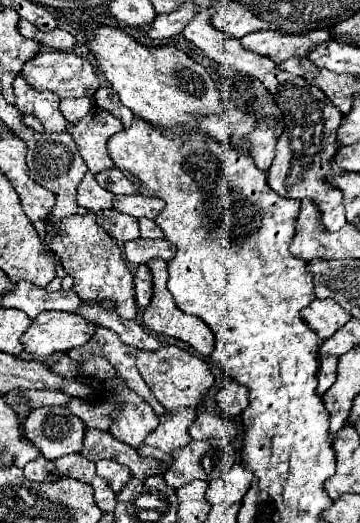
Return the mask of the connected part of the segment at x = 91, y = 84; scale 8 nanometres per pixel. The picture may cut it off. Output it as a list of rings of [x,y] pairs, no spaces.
[[[39,52],[31,60],[27,60],[21,68],[21,76],[35,86],[35,90],[49,90],[63,98],[81,98],[81,96],[93,96],[99,88],[99,80],[93,72],[93,66],[87,58],[75,54],[75,52]]]

